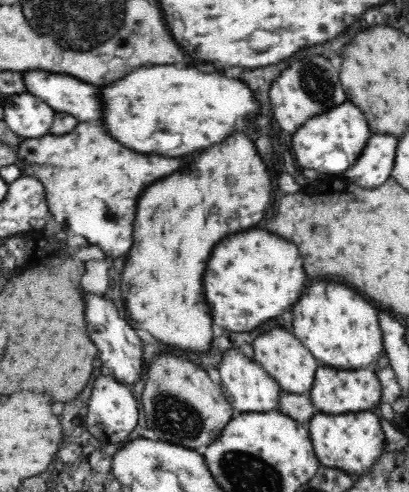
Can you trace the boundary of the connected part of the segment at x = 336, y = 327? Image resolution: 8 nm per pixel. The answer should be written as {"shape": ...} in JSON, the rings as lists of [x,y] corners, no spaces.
{"shape":[[[314,282],[294,308],[292,326],[292,334],[324,367],[375,372],[385,356],[378,308],[362,294],[354,294],[347,285],[336,288],[336,284]]]}

